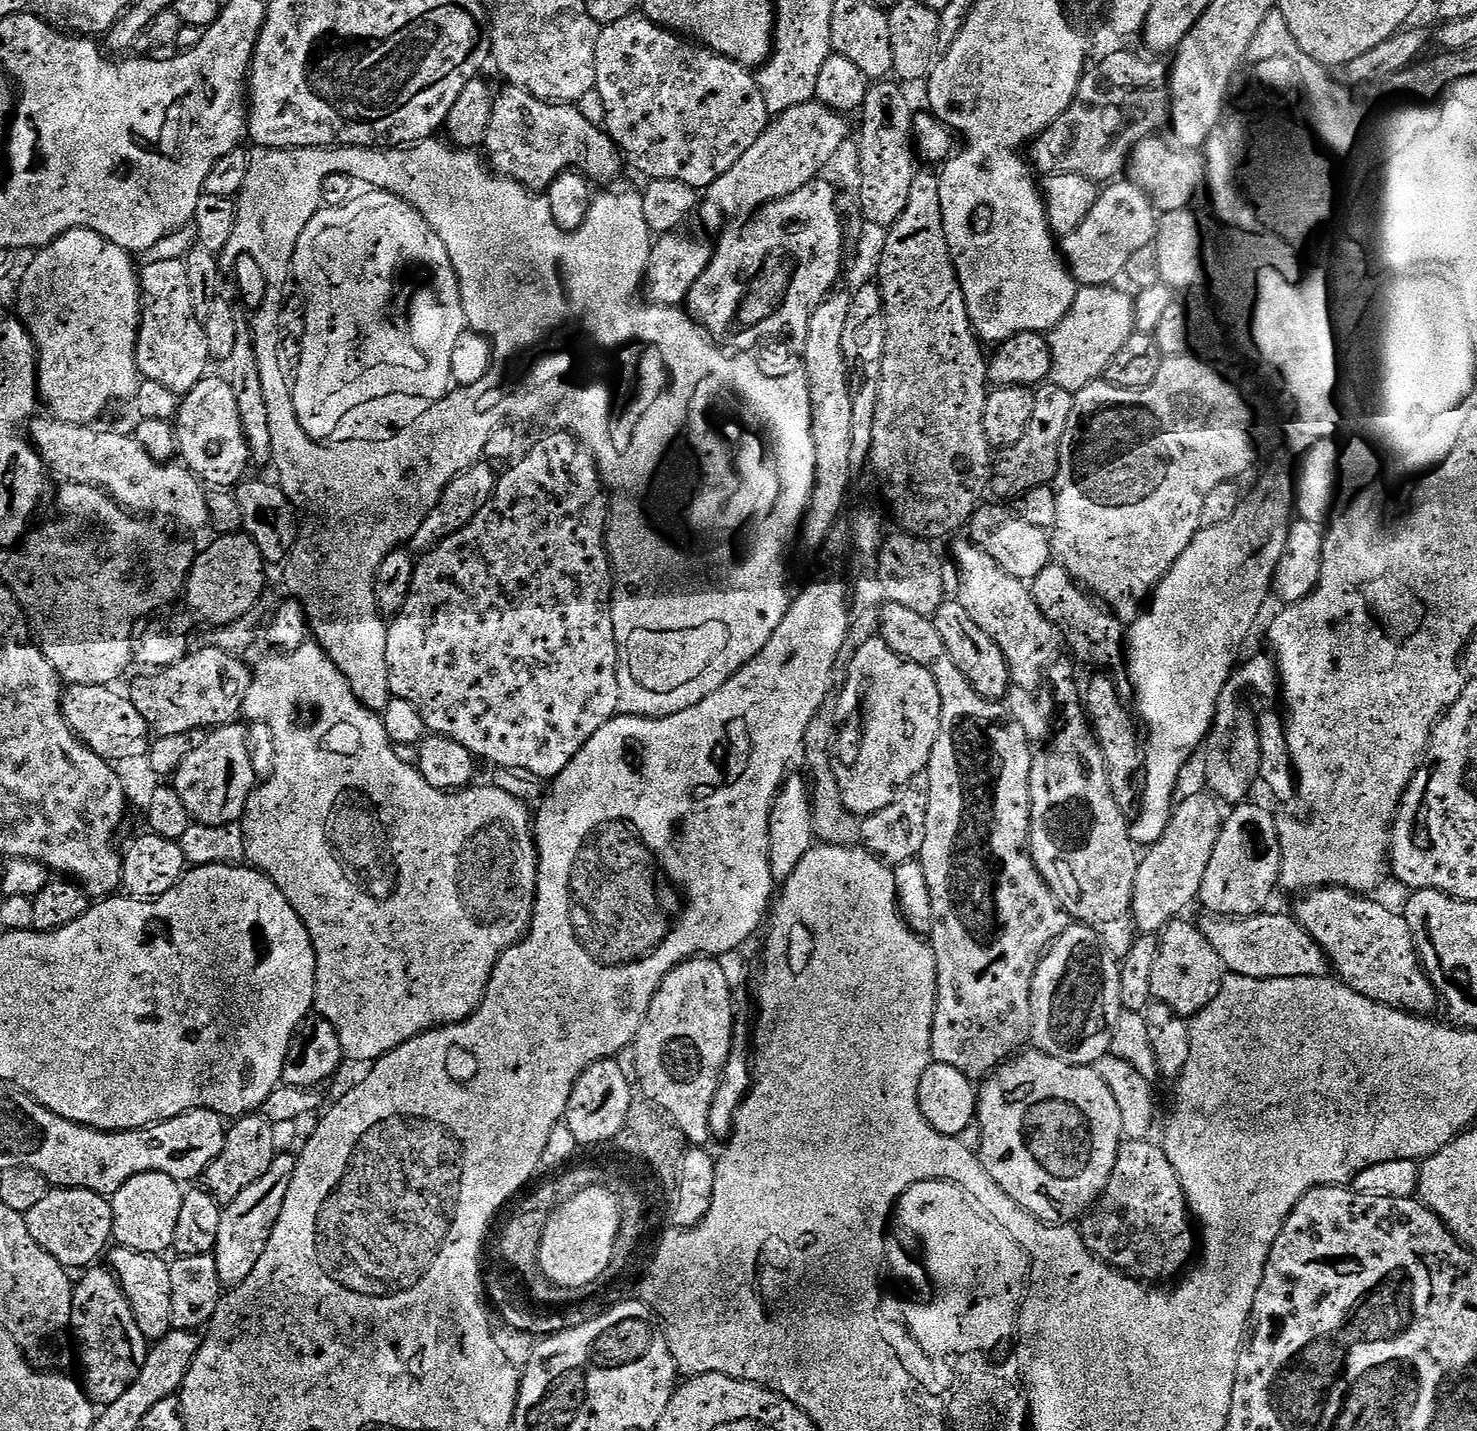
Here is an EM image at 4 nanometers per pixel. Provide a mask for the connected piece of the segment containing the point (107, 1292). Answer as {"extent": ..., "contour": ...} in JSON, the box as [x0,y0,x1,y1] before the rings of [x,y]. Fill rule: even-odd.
{"extent":[74,1267,150,1406],"contour":[[[89,1267],[81,1276],[84,1277],[75,1285],[74,1296],[79,1301],[80,1344],[84,1347],[82,1384],[93,1401],[107,1406],[122,1398],[124,1391],[136,1381],[150,1344],[144,1339],[136,1315],[128,1307],[120,1283],[107,1267]]]}

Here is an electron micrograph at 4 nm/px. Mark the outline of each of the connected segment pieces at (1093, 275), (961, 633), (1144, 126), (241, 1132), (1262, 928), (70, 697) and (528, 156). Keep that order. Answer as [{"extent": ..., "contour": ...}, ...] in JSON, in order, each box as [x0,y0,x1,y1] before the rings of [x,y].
[{"extent":[1062,182,1158,285],"contour":[[[1112,182],[1107,185],[1108,188],[1099,193],[1096,198],[1094,210],[1090,210],[1090,214],[1082,222],[1082,226],[1078,226],[1078,230],[1074,230],[1074,234],[1063,237],[1062,252],[1066,257],[1067,266],[1072,276],[1079,281],[1081,285],[1111,285],[1115,276],[1125,271],[1128,267],[1133,254],[1140,252],[1144,248],[1149,247],[1153,243],[1156,235],[1156,225],[1158,223],[1158,212],[1153,207],[1153,201],[1149,200],[1138,185],[1131,182]]]},{"extent":[934,599,1012,701],"contour":[[[945,599],[944,604],[937,610],[934,623],[938,630],[938,635],[942,637],[942,642],[946,646],[946,654],[954,658],[958,670],[966,674],[970,686],[982,694],[982,698],[987,700],[1003,701],[1008,695],[1008,689],[1012,684],[1012,679],[1006,666],[1006,658],[998,646],[994,646],[994,641],[980,629],[966,611],[966,606],[961,604],[959,599]]]},{"extent":[1030,50,1172,182],"contour":[[[1127,50],[1101,59],[1093,72],[1092,69],[1085,71],[1071,106],[1031,143],[1030,160],[1037,173],[1044,176],[1078,174],[1087,180],[1112,182],[1119,177],[1116,176],[1119,172],[1121,175],[1127,169],[1128,160],[1138,142],[1149,140],[1161,131],[1159,128],[1163,124],[1165,127],[1169,123],[1172,107],[1169,65],[1160,61],[1163,59],[1144,56],[1139,56],[1134,50]]]},{"extent":[202,1114,278,1206],"contour":[[[245,1114],[235,1121],[236,1125],[228,1128],[228,1137],[222,1146],[222,1154],[210,1162],[210,1166],[204,1172],[202,1177],[202,1187],[205,1192],[209,1192],[221,1206],[230,1205],[248,1186],[254,1185],[259,1179],[262,1179],[267,1171],[270,1170],[271,1164],[278,1155],[274,1146],[274,1130],[269,1121],[264,1121],[260,1114]]]},{"extent":[1210,915,1330,980],"contour":[[[1291,915],[1220,918],[1215,921],[1210,943],[1229,973],[1255,980],[1310,980],[1329,975],[1330,961],[1324,949]]]},{"extent":[64,682,150,762],"contour":[[[81,682],[67,689],[64,694],[64,716],[76,731],[80,741],[94,754],[109,762],[116,760],[140,760],[147,757],[150,747],[150,729],[146,718],[138,714],[138,706],[124,693],[115,692],[115,687]]]},{"extent":[486,86,622,190],"contour":[[[515,86],[505,87],[505,92],[502,91],[497,95],[496,106],[492,111],[491,118],[491,128],[488,131],[488,138],[486,141],[486,149],[488,148],[487,159],[490,161],[492,159],[491,167],[495,169],[501,177],[507,178],[509,180],[517,180],[519,184],[523,184],[525,188],[531,188],[533,190],[547,190],[551,185],[558,179],[558,177],[569,170],[579,170],[589,181],[595,182],[595,180],[612,180],[620,172],[620,156],[622,157],[621,149],[618,147],[615,140],[612,139],[611,135],[603,127],[600,128],[591,120],[588,116],[583,116],[579,112],[577,105],[575,103],[562,104],[559,102],[553,102],[551,100],[540,100],[534,94],[530,94],[524,88],[518,88]]]}]

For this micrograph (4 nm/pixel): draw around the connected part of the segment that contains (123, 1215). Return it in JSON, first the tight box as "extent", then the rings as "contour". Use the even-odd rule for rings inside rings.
{"extent":[111,1172,185,1256],"contour":[[[161,1172],[138,1174],[111,1196],[113,1210],[112,1235],[121,1248],[149,1252],[155,1256],[167,1253],[174,1242],[178,1213],[182,1211],[185,1189],[181,1181]]]}

